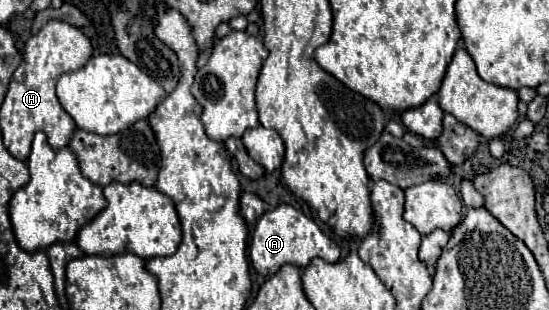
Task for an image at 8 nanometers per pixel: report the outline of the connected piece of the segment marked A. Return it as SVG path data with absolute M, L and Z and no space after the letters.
M280 203L276 209L266 211L258 219L252 231L252 239L250 239L250 263L258 275L270 277L286 263L296 265L296 267L306 267L314 257L320 257L328 263L336 263L340 259L340 249L302 211L294 209L292 205Z

